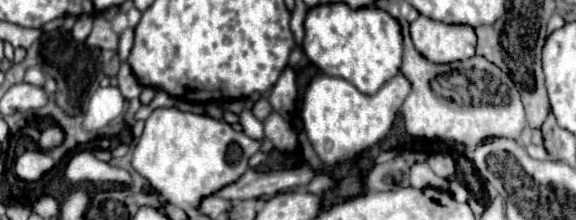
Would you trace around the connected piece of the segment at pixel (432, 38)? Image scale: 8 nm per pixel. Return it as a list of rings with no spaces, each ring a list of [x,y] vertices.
[[[419,16],[409,26],[415,50],[435,64],[449,64],[475,56],[477,36],[471,26],[447,26]]]

